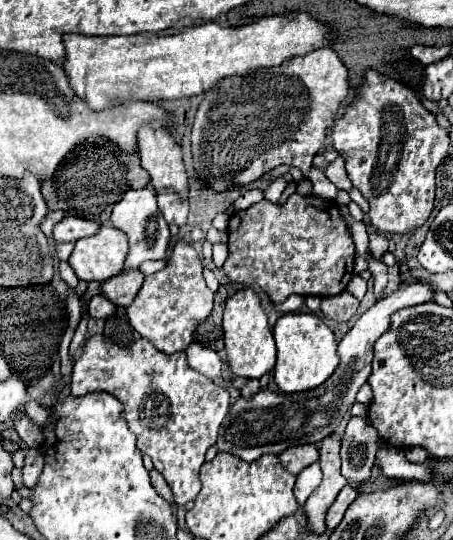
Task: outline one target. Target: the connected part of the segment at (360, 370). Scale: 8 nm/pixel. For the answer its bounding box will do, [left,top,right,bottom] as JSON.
[217,281,435,463]

